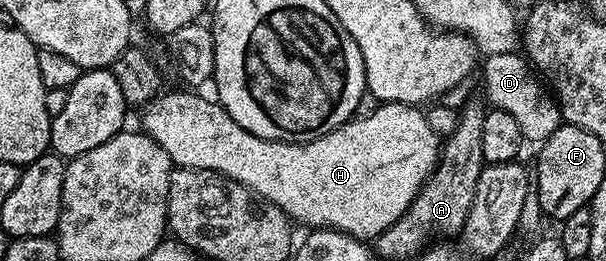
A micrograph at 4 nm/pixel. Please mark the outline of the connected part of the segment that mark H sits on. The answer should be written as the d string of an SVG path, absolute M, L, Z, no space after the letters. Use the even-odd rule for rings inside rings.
M182 90L186 92L169 92L163 91L155 100L151 100L145 105L142 116L141 131L146 135L151 136L156 143L168 154L171 165L179 168L199 168L200 170L208 170L209 172L219 172L222 176L230 176L236 182L240 182L246 188L253 191L254 195L267 200L269 204L275 206L290 217L291 221L298 222L303 220L306 224L311 224L311 229L317 230L320 228L332 228L336 232L343 232L349 236L355 236L360 241L370 242L380 235L384 230L388 230L397 220L409 212L410 204L416 199L418 193L422 191L426 181L430 179L430 175L434 172L434 166L438 163L438 154L440 151L440 136L434 133L432 125L426 121L426 116L421 107L412 104L388 104L385 102L379 103L378 109L374 113L365 113L355 115L353 118L341 124L336 130L332 130L328 134L318 136L315 140L307 140L305 143L295 142L292 140L265 140L256 134L252 134L248 130L244 130L238 125L232 117L222 109L221 104L213 99L205 100L202 96L197 96L197 91Z

